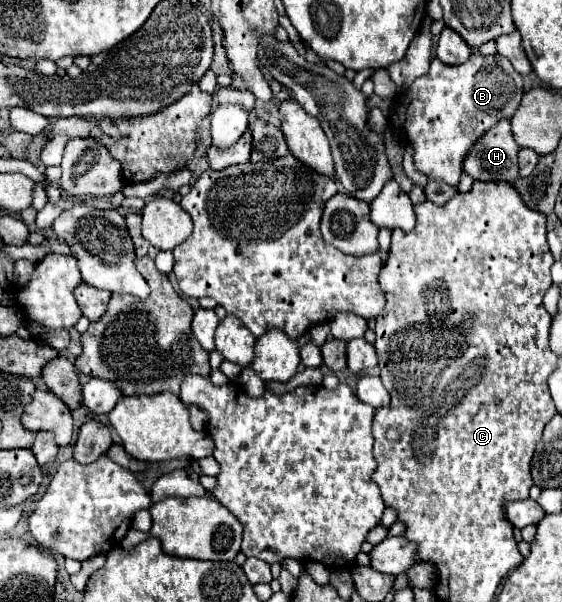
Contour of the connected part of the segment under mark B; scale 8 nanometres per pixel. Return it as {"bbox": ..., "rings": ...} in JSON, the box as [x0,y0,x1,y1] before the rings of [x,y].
{"bbox":[393,51,523,185],"rings":[[[473,51],[463,65],[445,65],[437,57],[427,75],[413,81],[393,123],[407,135],[415,149],[415,167],[429,179],[457,185],[463,157],[477,139],[501,119],[511,119],[523,97],[523,77],[501,55],[485,57]]]}

